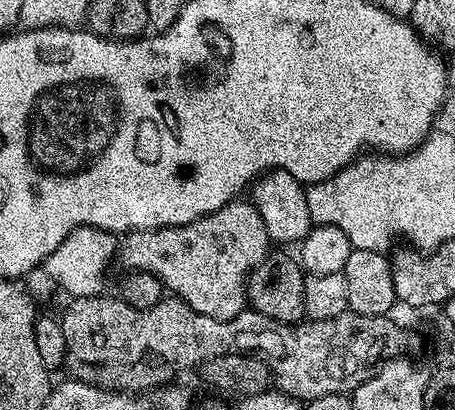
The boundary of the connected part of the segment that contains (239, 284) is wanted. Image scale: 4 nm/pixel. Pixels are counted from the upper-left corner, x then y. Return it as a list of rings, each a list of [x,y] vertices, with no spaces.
[[[237,199],[226,203],[222,207],[218,207],[218,211],[207,213],[204,217],[199,217],[197,221],[191,221],[185,225],[164,225],[160,229],[134,229],[130,233],[123,234],[122,240],[118,245],[118,261],[121,261],[128,271],[146,271],[150,275],[154,275],[164,284],[165,290],[169,294],[175,295],[188,304],[191,309],[198,311],[202,315],[210,315],[210,319],[234,319],[234,315],[245,312],[246,309],[246,290],[248,288],[248,277],[253,269],[258,268],[263,263],[264,258],[269,256],[270,238],[267,233],[266,224],[262,221],[259,211],[256,210],[251,200]]]

